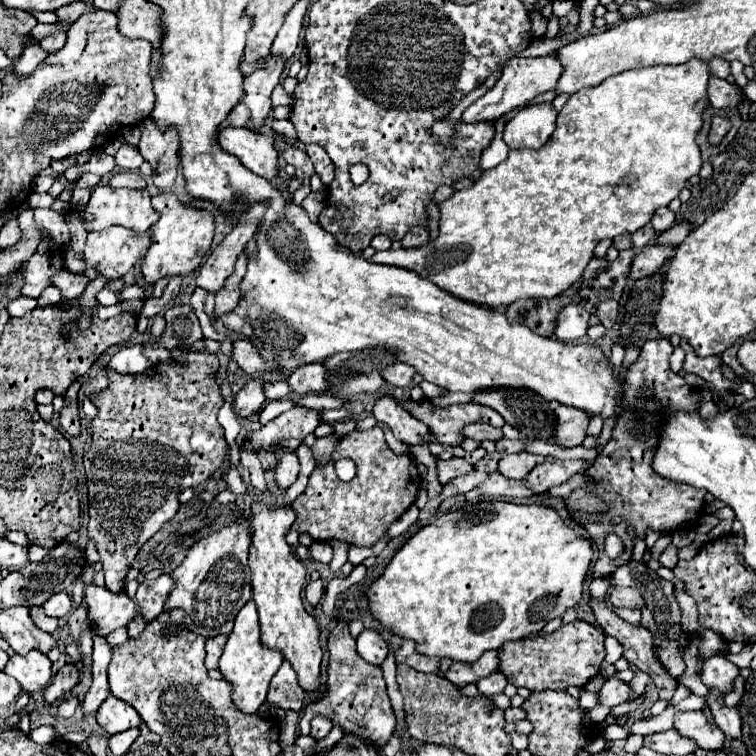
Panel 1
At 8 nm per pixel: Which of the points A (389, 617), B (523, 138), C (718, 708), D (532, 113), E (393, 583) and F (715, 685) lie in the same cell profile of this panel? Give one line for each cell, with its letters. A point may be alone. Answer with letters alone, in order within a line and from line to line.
A E
B D
C
F

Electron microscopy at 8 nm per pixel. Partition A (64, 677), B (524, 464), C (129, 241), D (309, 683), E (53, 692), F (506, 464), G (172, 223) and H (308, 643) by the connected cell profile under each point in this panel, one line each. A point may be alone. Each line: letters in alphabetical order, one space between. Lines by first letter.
A E
B F
C
D H
G

